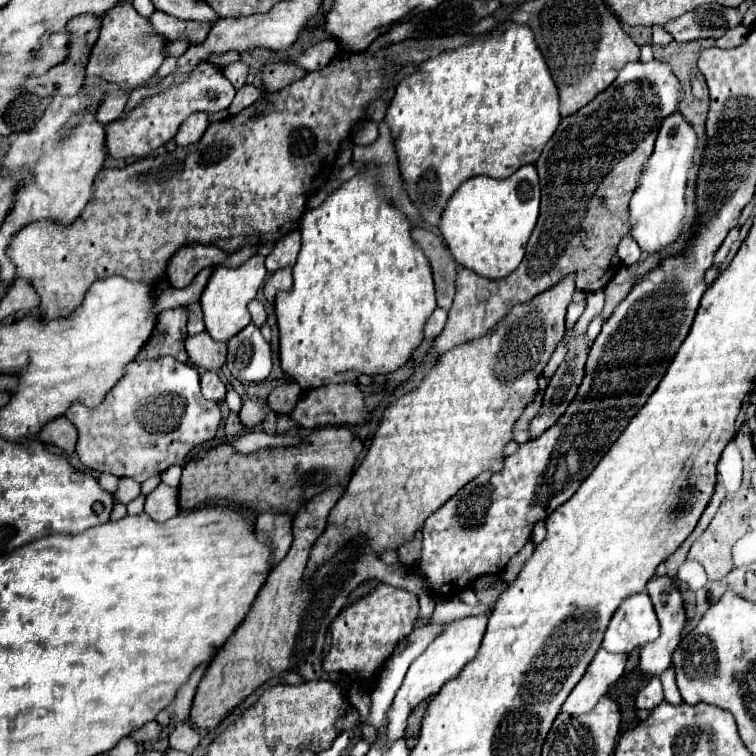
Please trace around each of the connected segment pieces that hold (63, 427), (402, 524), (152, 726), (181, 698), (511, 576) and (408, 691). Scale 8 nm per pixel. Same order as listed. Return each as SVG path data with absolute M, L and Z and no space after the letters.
M60 417L60 419L54 419L48 425L44 425L44 429L38 433L38 439L60 447L62 455L70 457L74 453L78 433L76 433L76 427L66 417Z
M570 275L556 287L536 295L530 303L516 305L516 309L500 321L498 331L450 349L434 363L420 387L398 397L398 401L384 411L384 419L364 461L356 469L336 507L330 511L328 527L314 549L326 549L332 555L334 549L340 549L346 543L346 537L360 535L368 545L374 545L376 557L384 551L396 551L400 545L412 541L416 531L424 527L424 521L466 483L476 479L476 475L484 471L500 471L504 463L504 447L514 439L514 423L522 417L524 407L534 401L538 377L564 337L564 317L572 295L574 277Z
M150 721L146 723L142 729L130 733L130 737L136 741L136 743L144 743L144 741L154 741L158 735L160 735L162 727L156 723L156 721Z
M204 663L204 665L200 665L200 667L192 673L190 681L188 681L186 685L182 685L182 687L180 687L180 691L178 691L176 699L174 699L174 701L172 701L166 709L162 709L162 711L158 713L156 721L158 721L162 727L168 727L168 725L178 725L178 723L188 721L188 715L190 715L190 705L192 705L192 699L194 699L196 687L198 687L198 683L200 683L200 679L202 679L202 675L204 675L206 667L208 667L206 663Z
M528 541L528 543L522 547L522 551L520 551L518 555L514 555L514 557L508 561L508 565L506 565L504 573L502 573L502 579L504 579L506 583L512 583L512 581L518 577L520 569L524 567L524 563L528 561L528 557L530 557L532 553L534 553L534 543Z
M478 615L478 617L466 617L466 619L460 619L460 621L452 621L450 627L442 635L438 635L432 641L432 645L410 665L410 669L404 677L404 683L398 689L398 693L392 701L392 707L390 707L390 721L388 721L386 743L384 743L386 747L390 747L394 741L404 737L406 721L408 721L412 709L418 703L426 701L430 695L438 693L448 679L456 677L462 671L462 667L476 657L476 651L480 647L484 631L486 631L486 621L488 621L488 615Z

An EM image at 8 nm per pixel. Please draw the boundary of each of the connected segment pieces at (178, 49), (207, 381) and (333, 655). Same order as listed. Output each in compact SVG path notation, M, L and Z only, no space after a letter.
M183 38L170 42L166 48L166 56L180 57L188 49L189 45L189 41Z
M204 371L200 375L200 381L202 381L202 397L206 401L214 401L214 403L224 401L226 385L220 381L220 377L214 371Z
M378 585L370 595L346 607L332 621L332 649L322 663L324 671L328 673L356 671L358 677L364 681L376 679L374 675L382 669L386 659L392 655L398 641L408 637L416 621L418 621L418 597L414 593L390 585Z

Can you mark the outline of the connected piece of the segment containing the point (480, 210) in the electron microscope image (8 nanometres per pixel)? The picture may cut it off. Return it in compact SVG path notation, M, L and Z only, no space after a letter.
M534 165L520 167L508 179L472 177L448 201L440 219L440 233L446 239L456 263L486 279L508 277L522 261L524 247L536 225L540 207L540 185Z

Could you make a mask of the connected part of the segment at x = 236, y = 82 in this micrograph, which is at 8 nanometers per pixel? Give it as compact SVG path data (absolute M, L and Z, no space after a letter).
M236 61L236 63L230 63L228 67L224 67L222 71L224 71L224 75L232 81L234 89L240 89L240 87L246 83L246 77L248 77L250 67L248 67L246 63L242 63L242 61Z

